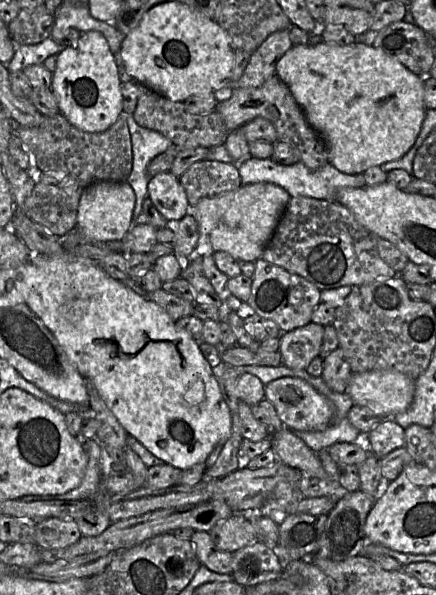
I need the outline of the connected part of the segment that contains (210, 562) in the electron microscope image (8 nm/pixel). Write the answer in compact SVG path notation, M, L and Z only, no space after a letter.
M194 531L190 541L200 564L219 574L231 574L232 553L218 549L207 531Z

